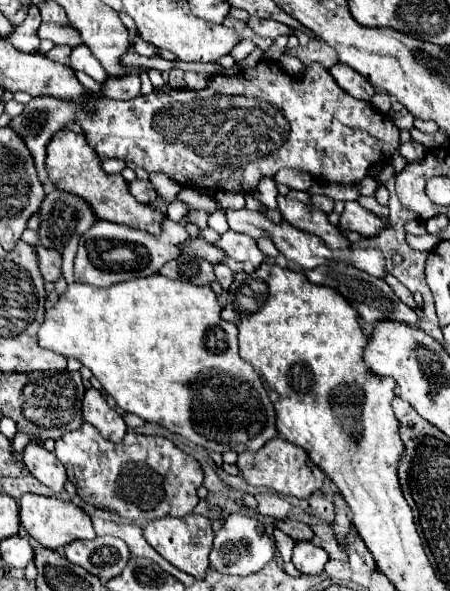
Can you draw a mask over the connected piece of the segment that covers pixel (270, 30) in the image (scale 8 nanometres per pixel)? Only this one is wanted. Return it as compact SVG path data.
M251 17L249 19L249 27L261 35L261 37L269 37L269 39L275 39L279 35L293 35L293 29L275 21L275 19L259 19L259 17Z

